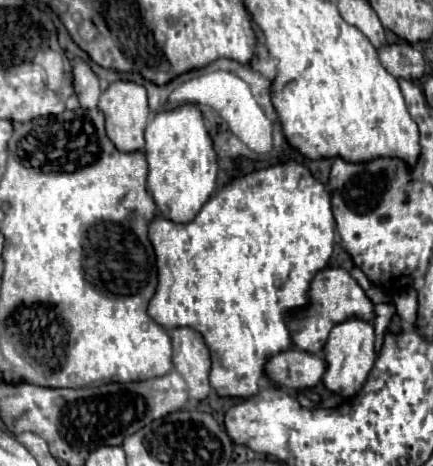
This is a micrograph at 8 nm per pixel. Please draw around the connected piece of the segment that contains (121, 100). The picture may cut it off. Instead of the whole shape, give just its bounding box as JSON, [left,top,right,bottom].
[99,82,151,152]

